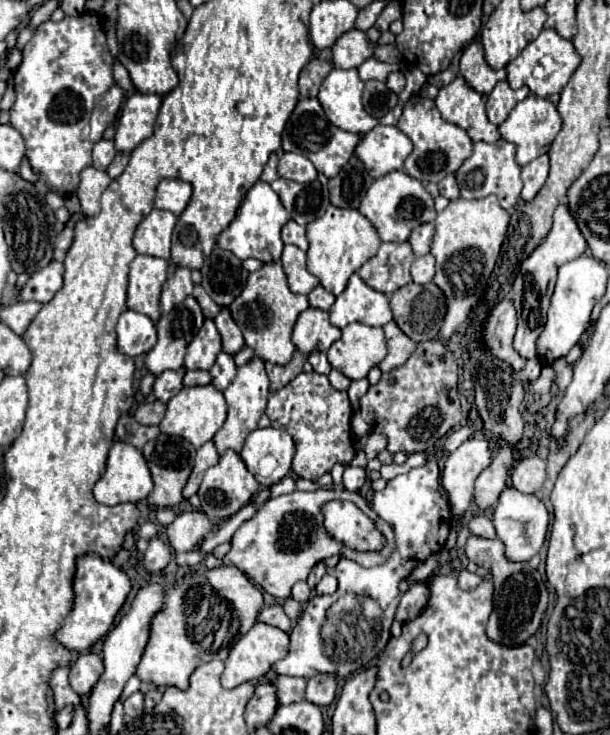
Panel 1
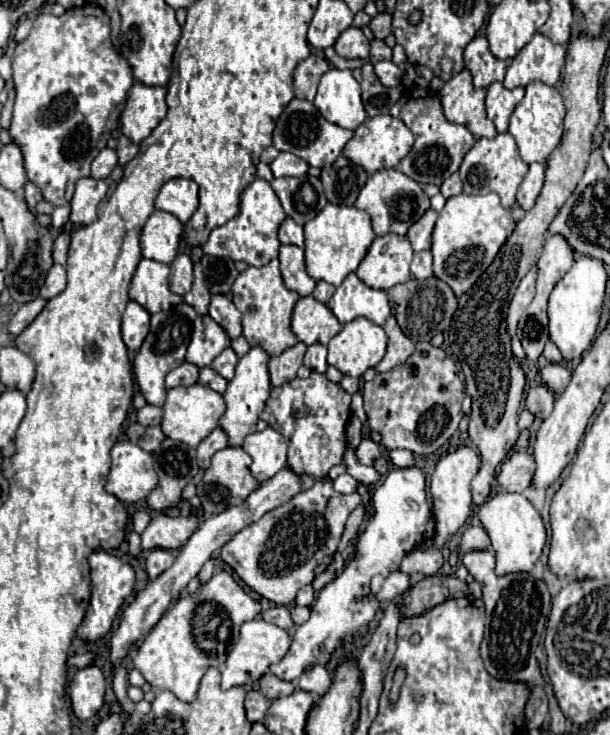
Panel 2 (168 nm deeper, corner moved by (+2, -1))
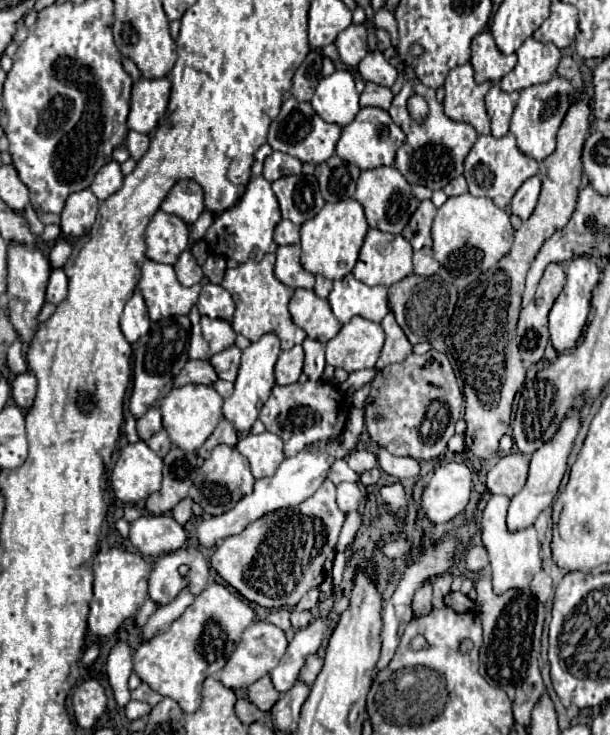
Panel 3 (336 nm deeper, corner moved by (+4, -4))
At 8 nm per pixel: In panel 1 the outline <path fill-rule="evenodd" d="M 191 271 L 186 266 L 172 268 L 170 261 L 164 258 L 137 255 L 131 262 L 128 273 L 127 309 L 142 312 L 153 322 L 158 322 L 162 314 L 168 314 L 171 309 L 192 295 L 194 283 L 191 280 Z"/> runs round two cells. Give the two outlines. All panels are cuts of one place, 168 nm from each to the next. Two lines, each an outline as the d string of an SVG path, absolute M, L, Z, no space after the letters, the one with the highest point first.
M137 255L130 264L127 309L142 312L158 322L162 286L171 272L170 261L153 256Z
M186 266L171 268L167 281L163 283L160 296L162 314L168 314L171 309L192 295L194 283L191 280L191 271Z

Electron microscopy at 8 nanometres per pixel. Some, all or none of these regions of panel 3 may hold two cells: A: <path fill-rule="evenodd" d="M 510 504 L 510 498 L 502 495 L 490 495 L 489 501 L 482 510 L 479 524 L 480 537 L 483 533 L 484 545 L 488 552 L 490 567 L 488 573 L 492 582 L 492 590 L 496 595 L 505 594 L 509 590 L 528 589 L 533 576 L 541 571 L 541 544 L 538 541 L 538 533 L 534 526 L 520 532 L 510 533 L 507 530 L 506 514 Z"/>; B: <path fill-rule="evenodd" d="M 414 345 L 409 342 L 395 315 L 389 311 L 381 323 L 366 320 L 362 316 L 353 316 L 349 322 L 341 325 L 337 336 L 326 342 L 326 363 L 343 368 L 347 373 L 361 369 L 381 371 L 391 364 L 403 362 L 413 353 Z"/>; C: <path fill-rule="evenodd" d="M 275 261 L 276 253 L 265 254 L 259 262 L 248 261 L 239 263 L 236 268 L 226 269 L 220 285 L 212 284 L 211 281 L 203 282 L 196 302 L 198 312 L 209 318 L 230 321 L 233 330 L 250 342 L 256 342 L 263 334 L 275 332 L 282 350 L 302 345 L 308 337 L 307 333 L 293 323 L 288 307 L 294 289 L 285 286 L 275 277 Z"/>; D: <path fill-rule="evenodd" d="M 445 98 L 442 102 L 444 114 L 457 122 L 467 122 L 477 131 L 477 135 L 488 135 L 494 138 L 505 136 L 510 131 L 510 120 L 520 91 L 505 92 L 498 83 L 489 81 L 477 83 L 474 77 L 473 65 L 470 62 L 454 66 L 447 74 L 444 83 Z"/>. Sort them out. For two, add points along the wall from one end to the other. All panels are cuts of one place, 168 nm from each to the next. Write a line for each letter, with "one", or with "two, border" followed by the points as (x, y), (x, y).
A: one
B: two, border (380, 323), (384, 341), (375, 362), (375, 368)
C: two, border (219, 285), (222, 285), (229, 292), (234, 304), (234, 312), (230, 321)
D: two, border (494, 83), (486, 91), (483, 99), (486, 114), (489, 118), (490, 132)

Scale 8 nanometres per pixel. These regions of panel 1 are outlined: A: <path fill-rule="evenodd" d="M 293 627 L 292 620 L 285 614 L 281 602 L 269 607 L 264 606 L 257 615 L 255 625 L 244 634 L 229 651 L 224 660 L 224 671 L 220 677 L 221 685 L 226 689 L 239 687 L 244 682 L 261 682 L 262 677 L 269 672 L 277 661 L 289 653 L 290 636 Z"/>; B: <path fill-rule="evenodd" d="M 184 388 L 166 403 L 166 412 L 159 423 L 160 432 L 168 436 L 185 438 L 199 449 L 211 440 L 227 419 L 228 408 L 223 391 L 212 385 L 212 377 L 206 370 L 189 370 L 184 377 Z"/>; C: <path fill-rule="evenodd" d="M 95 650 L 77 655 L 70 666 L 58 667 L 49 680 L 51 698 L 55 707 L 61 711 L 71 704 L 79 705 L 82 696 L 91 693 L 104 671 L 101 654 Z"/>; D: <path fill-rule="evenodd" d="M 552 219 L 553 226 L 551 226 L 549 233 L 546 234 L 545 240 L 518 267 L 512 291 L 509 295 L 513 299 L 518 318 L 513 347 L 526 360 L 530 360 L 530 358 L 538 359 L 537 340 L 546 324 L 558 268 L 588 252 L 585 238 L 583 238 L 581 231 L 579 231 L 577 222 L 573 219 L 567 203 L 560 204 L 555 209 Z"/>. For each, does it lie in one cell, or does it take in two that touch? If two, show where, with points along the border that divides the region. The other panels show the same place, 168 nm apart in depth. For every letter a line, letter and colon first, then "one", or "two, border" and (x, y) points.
A: two, border (257, 621), (269, 623), (288, 633)
B: two, border (211, 384), (197, 385), (184, 386)
C: two, border (70, 666), (68, 683), (80, 697)
D: one

